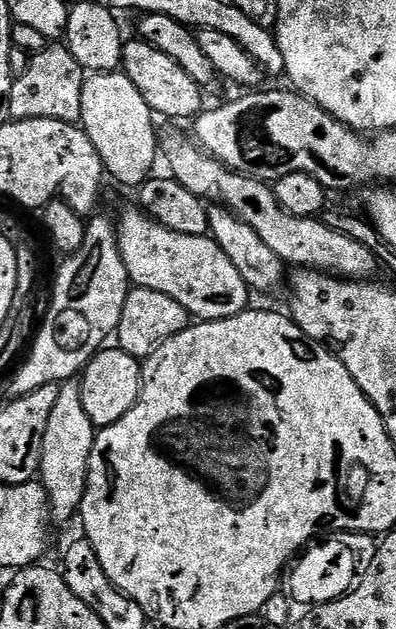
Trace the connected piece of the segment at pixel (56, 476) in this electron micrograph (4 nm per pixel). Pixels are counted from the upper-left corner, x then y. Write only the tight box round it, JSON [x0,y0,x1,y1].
[39,381,98,523]

